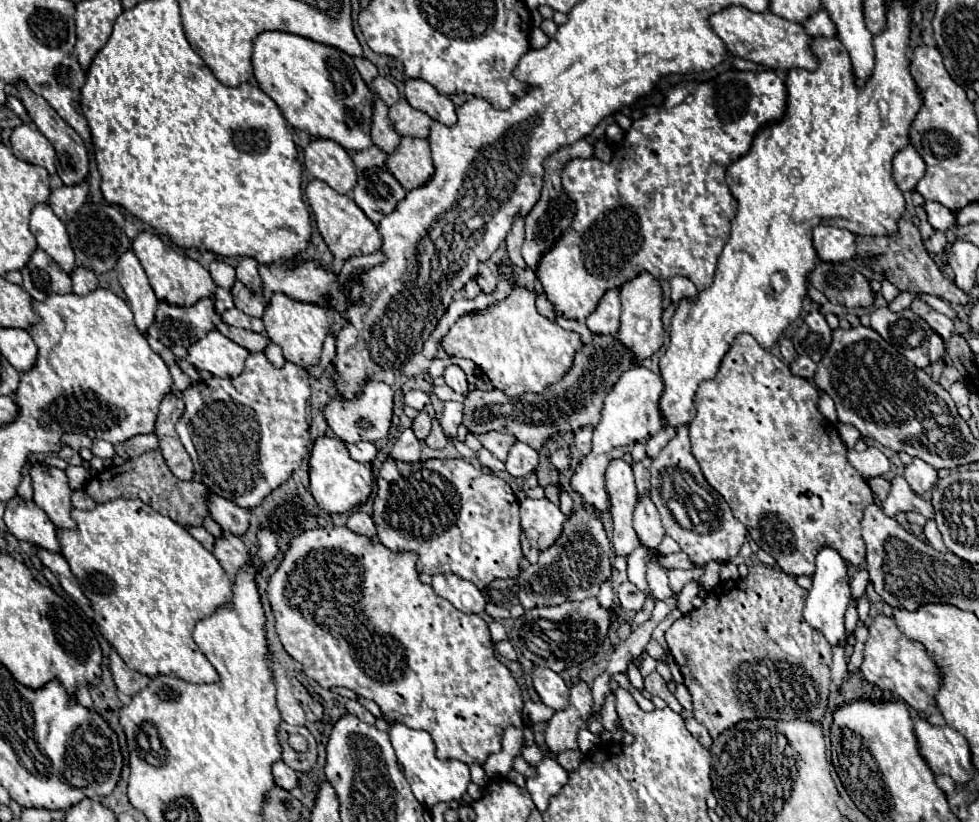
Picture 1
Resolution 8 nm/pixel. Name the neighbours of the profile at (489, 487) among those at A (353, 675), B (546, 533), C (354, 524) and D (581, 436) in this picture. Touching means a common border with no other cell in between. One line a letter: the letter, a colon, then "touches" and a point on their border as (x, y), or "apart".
A: touches (401, 552)
B: touches (519, 517)
C: touches (374, 526)
D: apart

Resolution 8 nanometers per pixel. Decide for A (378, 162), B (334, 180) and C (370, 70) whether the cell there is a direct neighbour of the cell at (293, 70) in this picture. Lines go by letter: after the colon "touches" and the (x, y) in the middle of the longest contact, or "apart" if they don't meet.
A: touches (362, 149)
B: touches (334, 142)
C: touches (359, 73)

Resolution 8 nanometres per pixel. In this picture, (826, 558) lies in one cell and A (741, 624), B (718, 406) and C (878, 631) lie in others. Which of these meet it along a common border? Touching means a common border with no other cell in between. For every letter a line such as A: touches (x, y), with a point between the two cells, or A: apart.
A: touches (810, 625)
B: touches (830, 548)
C: apart

